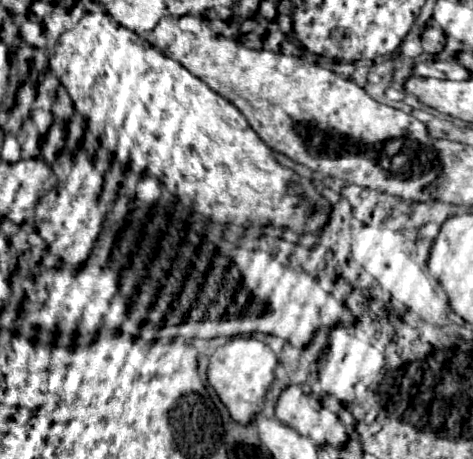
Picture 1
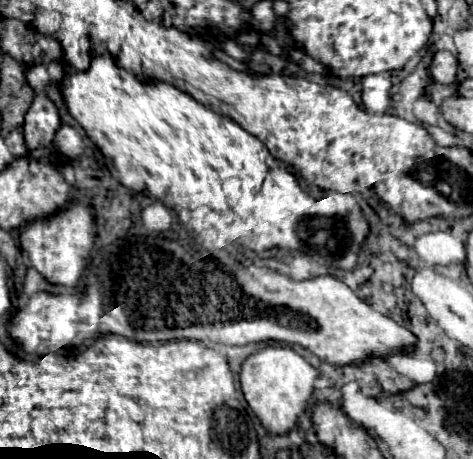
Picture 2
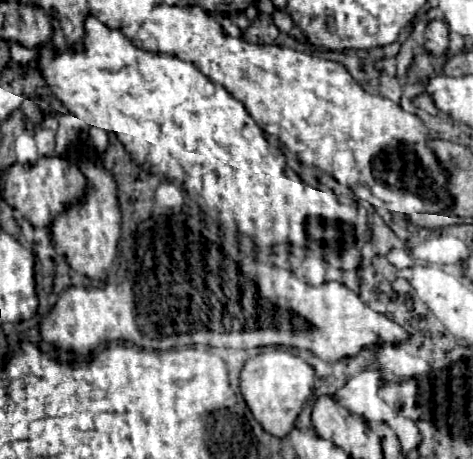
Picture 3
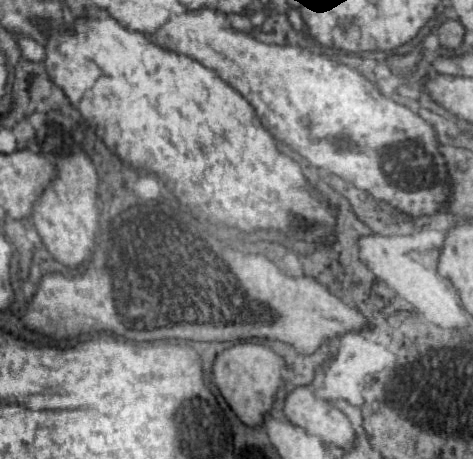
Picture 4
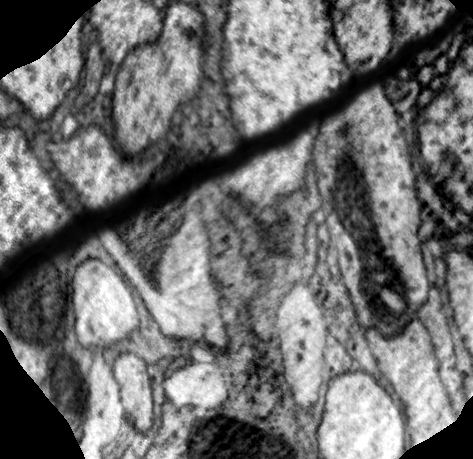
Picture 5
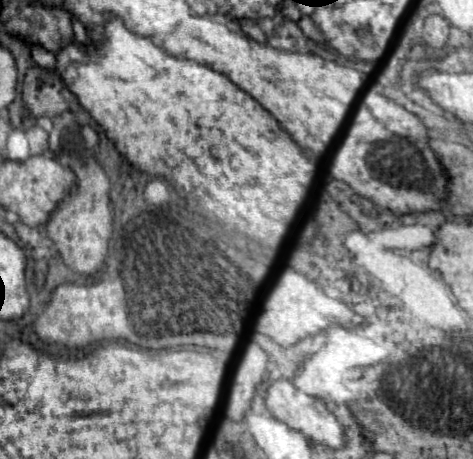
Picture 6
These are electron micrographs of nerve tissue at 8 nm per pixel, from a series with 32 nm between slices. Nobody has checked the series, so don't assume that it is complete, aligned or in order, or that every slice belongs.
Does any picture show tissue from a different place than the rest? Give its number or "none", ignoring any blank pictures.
none

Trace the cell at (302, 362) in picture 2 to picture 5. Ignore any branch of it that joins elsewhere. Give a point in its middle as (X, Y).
(105, 303)

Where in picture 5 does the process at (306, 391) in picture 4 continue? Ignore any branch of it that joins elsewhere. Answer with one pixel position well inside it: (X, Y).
(133, 382)

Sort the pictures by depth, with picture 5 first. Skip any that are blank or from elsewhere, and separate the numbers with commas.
5, 1, 4, 6, 3, 2

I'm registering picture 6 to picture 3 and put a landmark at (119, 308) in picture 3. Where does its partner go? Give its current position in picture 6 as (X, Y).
(113, 308)

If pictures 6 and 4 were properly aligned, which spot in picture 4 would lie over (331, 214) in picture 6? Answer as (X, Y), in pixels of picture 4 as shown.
(355, 224)

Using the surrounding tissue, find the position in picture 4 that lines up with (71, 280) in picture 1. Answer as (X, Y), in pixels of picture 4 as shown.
(68, 281)

